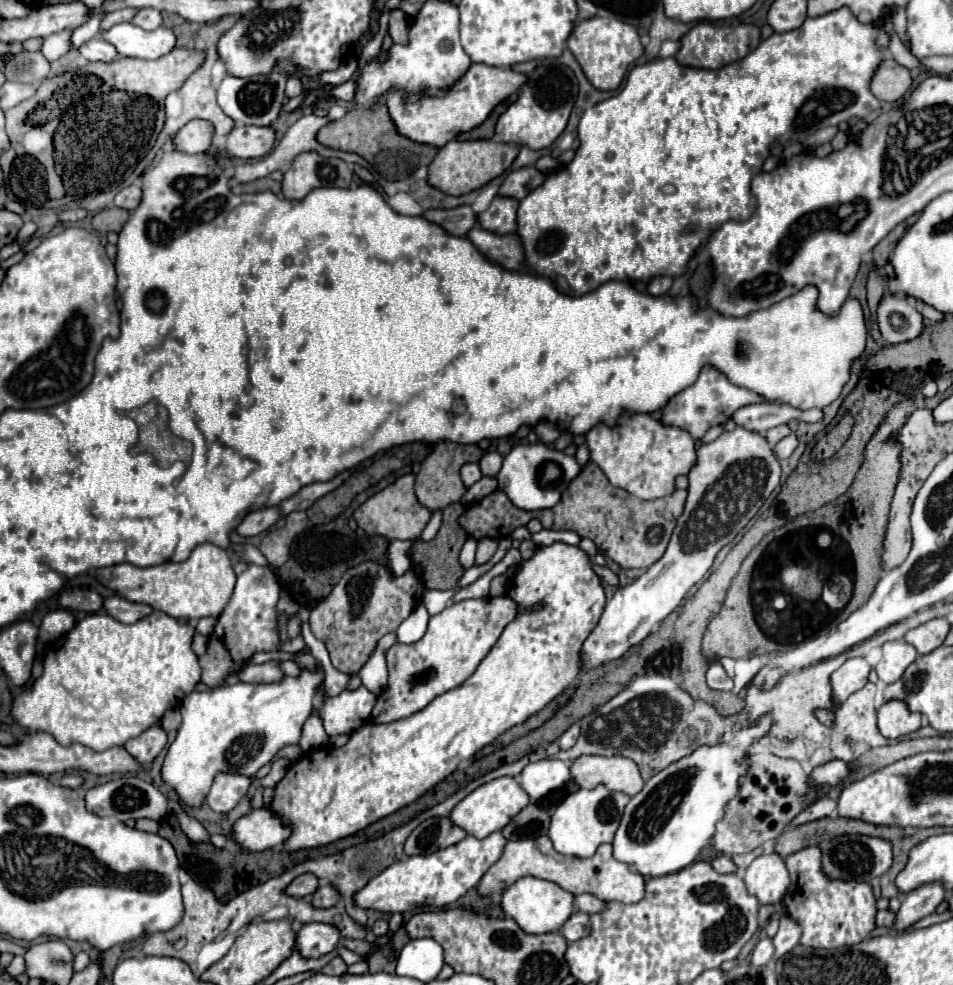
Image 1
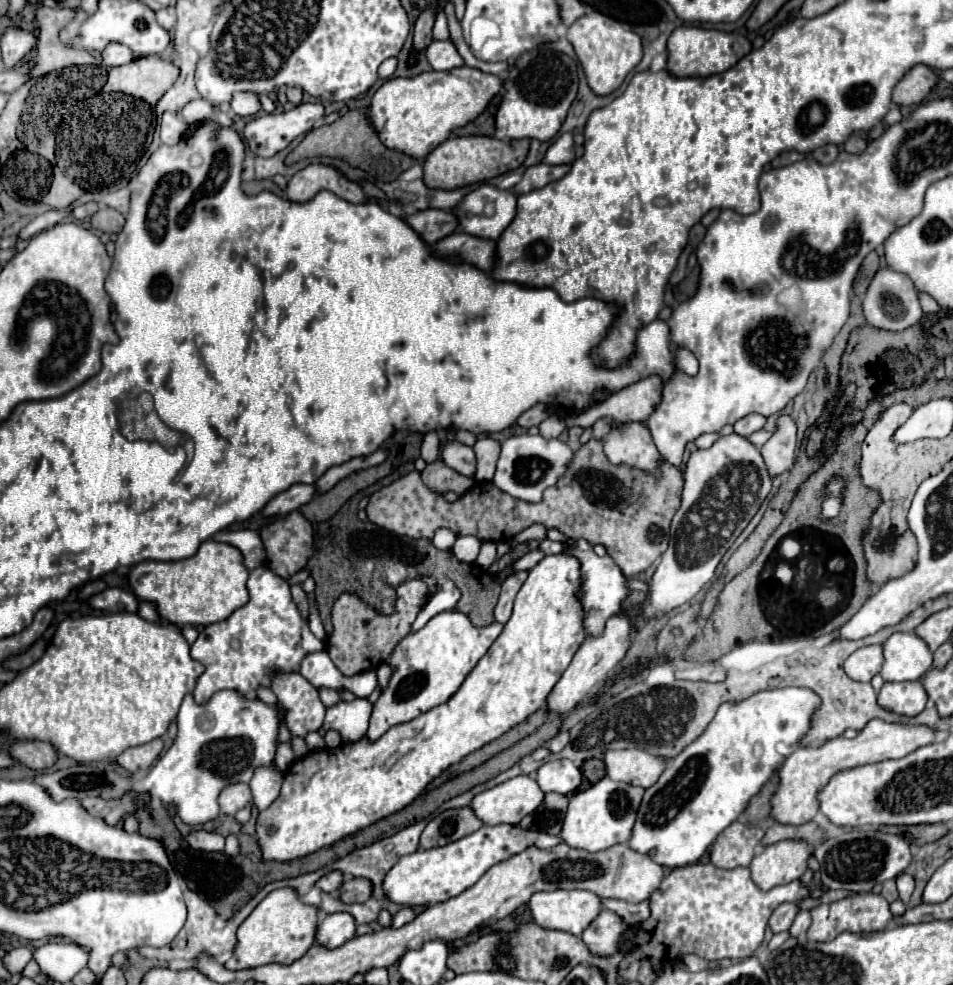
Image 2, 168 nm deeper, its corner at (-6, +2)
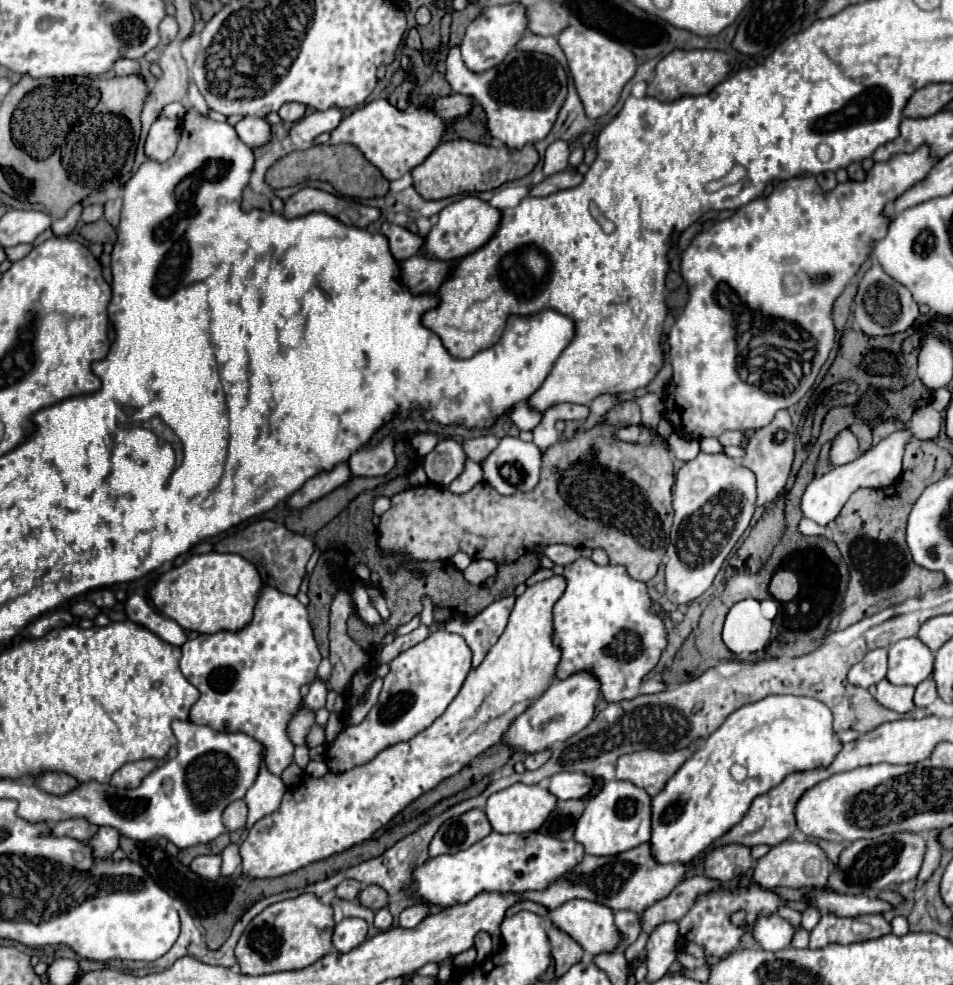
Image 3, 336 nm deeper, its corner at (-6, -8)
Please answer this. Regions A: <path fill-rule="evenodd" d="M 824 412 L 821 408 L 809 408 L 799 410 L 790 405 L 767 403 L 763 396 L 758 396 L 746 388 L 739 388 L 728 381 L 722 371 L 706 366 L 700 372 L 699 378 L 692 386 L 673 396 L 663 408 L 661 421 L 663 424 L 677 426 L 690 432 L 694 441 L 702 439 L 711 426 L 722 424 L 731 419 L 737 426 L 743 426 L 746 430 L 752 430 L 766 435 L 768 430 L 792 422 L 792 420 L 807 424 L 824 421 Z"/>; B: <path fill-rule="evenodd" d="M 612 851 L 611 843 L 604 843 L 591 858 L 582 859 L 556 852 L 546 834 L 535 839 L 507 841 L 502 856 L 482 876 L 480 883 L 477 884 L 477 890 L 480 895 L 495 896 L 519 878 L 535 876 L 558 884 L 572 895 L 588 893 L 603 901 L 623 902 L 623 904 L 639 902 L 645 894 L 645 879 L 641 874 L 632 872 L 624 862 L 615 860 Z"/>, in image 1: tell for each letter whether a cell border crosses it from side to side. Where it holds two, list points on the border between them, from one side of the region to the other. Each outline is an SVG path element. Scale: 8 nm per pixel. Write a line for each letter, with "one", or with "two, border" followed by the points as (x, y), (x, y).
A: two, border (766, 402), (761, 401), (742, 405), (731, 418)
B: one

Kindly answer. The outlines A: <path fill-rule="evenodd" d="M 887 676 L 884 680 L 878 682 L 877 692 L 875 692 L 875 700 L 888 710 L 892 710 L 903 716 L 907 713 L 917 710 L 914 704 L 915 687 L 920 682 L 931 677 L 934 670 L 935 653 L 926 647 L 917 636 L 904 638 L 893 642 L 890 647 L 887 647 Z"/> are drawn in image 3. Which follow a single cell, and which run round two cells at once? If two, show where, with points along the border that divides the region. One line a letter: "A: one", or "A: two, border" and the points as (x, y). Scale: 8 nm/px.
A: two, border (884, 679), (895, 684), (915, 686)

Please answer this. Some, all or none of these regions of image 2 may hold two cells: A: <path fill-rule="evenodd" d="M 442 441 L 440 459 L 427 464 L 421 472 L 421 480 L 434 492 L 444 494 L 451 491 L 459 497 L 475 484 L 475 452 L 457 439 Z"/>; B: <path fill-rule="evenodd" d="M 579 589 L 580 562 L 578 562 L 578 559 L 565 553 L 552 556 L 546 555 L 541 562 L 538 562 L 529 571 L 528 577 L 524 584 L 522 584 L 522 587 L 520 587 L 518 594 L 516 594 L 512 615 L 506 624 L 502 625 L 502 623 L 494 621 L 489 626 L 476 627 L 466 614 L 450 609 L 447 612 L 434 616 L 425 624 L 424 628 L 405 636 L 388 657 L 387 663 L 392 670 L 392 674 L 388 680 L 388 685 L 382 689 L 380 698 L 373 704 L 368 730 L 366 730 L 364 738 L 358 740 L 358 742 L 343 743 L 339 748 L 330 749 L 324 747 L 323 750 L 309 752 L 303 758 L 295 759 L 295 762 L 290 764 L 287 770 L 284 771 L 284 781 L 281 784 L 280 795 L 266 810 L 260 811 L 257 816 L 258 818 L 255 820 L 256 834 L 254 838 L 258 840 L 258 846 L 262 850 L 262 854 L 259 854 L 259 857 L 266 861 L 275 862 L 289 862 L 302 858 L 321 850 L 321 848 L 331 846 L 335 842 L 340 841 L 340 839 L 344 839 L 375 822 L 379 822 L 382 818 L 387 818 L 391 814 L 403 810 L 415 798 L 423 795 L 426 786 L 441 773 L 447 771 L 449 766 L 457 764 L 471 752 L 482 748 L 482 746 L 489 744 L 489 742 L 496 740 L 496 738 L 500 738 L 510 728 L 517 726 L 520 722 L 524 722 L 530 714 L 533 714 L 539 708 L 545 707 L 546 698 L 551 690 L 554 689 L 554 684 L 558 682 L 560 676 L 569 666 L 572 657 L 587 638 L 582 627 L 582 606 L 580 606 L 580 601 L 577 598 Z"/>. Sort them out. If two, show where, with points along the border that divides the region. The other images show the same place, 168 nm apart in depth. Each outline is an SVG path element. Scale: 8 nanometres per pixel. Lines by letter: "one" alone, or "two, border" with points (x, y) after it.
A: two, border (440, 459), (459, 473), (472, 477)
B: two, border (503, 625), (500, 633), (447, 700), (409, 721), (392, 725), (374, 741), (363, 738)

